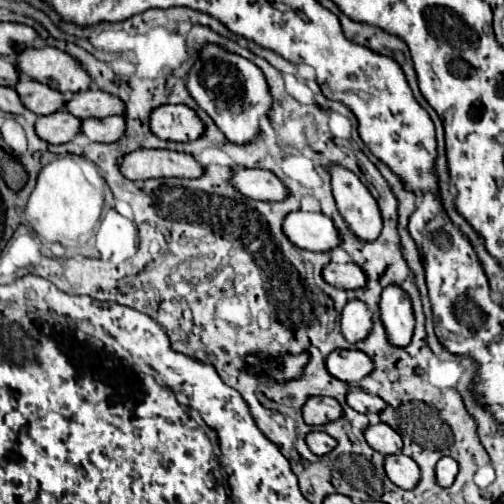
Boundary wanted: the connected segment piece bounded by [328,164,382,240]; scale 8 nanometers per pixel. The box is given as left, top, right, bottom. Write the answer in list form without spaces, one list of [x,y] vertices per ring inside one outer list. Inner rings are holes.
[[[330,164],[328,174],[336,206],[346,224],[358,238],[376,240],[382,228],[382,216],[368,188],[354,172],[340,164]]]

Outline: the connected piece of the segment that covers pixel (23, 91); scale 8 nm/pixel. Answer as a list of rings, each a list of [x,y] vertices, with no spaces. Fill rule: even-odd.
[[[24,74],[20,76],[20,84],[16,84],[16,92],[20,94],[22,104],[38,116],[64,110],[68,102],[68,98],[62,92],[56,92],[54,88],[48,88],[46,84],[40,84],[38,80],[32,80]]]

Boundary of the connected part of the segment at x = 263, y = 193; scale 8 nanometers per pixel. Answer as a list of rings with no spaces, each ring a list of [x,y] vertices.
[[[242,168],[234,174],[232,184],[236,184],[236,188],[244,196],[262,202],[282,202],[290,194],[288,188],[282,184],[282,180],[270,170]]]

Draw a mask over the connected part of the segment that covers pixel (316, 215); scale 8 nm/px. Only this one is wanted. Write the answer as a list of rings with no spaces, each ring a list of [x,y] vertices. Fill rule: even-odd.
[[[292,212],[284,220],[286,236],[298,248],[312,252],[330,252],[342,244],[342,234],[334,222],[320,212]]]

